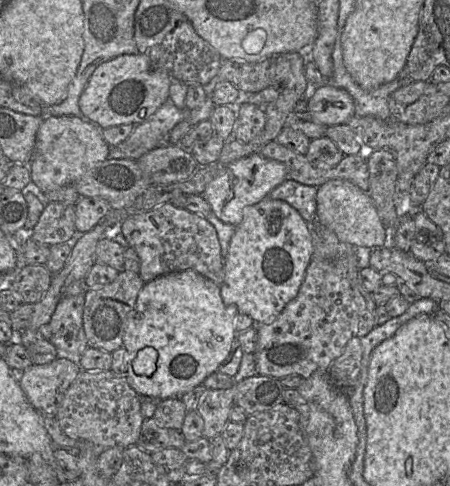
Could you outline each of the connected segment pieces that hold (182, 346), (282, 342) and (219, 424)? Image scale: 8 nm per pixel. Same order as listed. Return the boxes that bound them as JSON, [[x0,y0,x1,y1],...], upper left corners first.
[[123,270,238,399],[254,253,358,378],[197,386,235,439]]

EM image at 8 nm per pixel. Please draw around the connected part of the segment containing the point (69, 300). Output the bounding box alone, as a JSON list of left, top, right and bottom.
[49,292,89,363]

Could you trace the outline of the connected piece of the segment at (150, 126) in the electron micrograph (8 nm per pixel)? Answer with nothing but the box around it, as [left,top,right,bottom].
[108,98,190,160]

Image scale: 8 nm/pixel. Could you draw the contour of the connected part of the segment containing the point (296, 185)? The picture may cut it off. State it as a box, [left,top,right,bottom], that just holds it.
[267,179,317,222]

